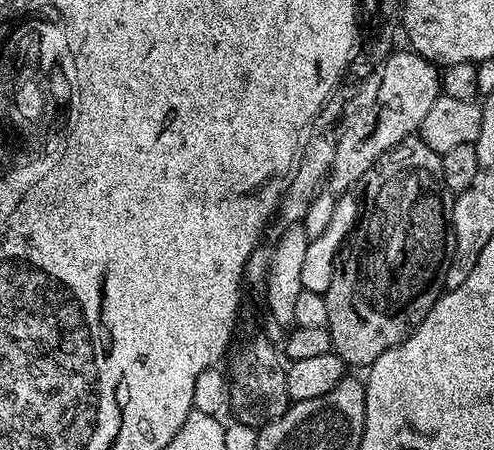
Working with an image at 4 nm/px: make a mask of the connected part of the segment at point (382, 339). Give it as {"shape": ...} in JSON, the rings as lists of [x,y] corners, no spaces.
{"shape":[[[414,135],[401,142],[394,149],[388,149],[379,160],[371,166],[365,173],[363,182],[365,190],[359,193],[359,201],[363,208],[359,213],[359,220],[349,235],[348,241],[341,247],[339,254],[339,264],[335,267],[335,275],[331,279],[331,287],[327,287],[325,292],[325,302],[327,303],[327,326],[331,335],[331,343],[333,344],[332,352],[338,353],[345,360],[346,366],[362,365],[368,367],[375,363],[375,359],[379,359],[379,355],[383,355],[383,351],[387,351],[391,347],[395,347],[399,343],[403,343],[409,336],[419,327],[419,323],[423,323],[423,319],[427,315],[427,311],[431,311],[431,307],[439,300],[441,294],[446,292],[445,287],[445,267],[451,260],[453,252],[453,203],[455,195],[447,187],[447,183],[443,179],[443,163],[441,162],[441,154],[436,153],[431,147],[427,147],[427,143],[422,141],[420,136]]]}

